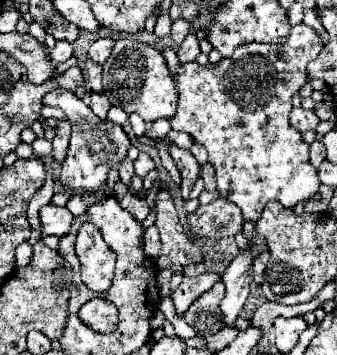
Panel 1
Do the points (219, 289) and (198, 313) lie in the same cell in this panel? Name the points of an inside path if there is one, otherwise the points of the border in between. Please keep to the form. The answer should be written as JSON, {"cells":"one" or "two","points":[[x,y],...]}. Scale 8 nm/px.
{"cells":"one","points":[[207,301]]}

